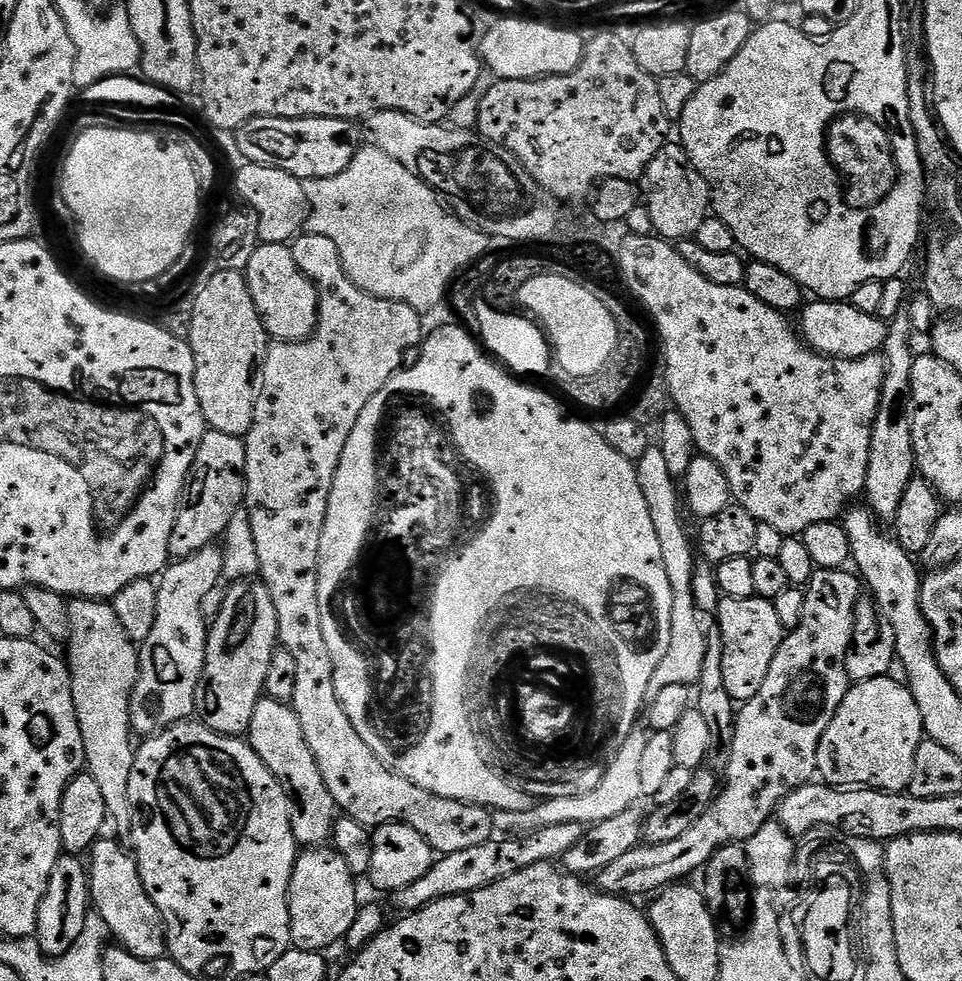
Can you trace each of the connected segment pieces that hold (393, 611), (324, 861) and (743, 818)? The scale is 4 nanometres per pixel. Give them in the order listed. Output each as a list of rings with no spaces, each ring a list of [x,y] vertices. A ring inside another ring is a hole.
[[[456,324],[438,329],[429,340],[427,337],[419,349],[420,357],[412,365],[409,363],[401,367],[390,378],[390,382],[386,382],[386,386],[382,386],[382,390],[378,390],[378,394],[366,402],[346,442],[346,450],[342,450],[333,492],[326,506],[322,542],[318,542],[318,614],[322,617],[322,638],[326,638],[326,650],[330,650],[334,666],[334,690],[338,694],[338,702],[342,702],[346,718],[350,718],[350,726],[354,726],[360,736],[367,737],[385,757],[393,758],[390,760],[393,772],[442,798],[477,804],[497,813],[528,812],[534,804],[534,797],[516,788],[491,763],[475,755],[474,748],[470,746],[470,733],[462,726],[462,710],[450,710],[452,706],[448,706],[450,686],[456,682],[460,667],[468,660],[469,635],[475,632],[476,623],[481,620],[486,606],[496,604],[496,600],[500,600],[504,592],[512,592],[513,587],[524,588],[525,582],[539,582],[552,588],[552,592],[564,592],[564,596],[572,596],[572,600],[580,600],[580,604],[597,609],[604,604],[605,592],[608,592],[612,580],[620,575],[620,580],[624,580],[624,588],[616,588],[616,592],[624,592],[624,596],[620,596],[620,600],[612,600],[612,604],[624,604],[624,608],[620,608],[620,612],[624,612],[624,624],[616,624],[616,628],[612,628],[608,644],[616,648],[622,672],[634,674],[632,684],[628,684],[628,696],[624,696],[624,732],[634,732],[636,719],[639,716],[641,719],[650,696],[654,670],[665,658],[666,646],[670,646],[670,610],[674,610],[674,594],[670,590],[666,565],[662,562],[662,550],[656,544],[658,534],[650,518],[650,506],[646,506],[642,486],[638,486],[635,463],[622,458],[622,454],[618,454],[618,450],[614,450],[606,438],[602,438],[599,427],[591,428],[584,420],[567,420],[560,413],[554,397],[531,388],[528,385],[531,383],[521,382],[515,375],[509,374],[481,347],[475,335],[472,337],[466,329],[459,328],[464,326]],[[490,400],[492,412],[480,420],[476,410],[480,410],[480,406]],[[466,448],[470,452],[490,454],[488,460],[492,460],[492,478],[480,472],[480,464],[475,464],[465,454]]]
[[[331,847],[309,848],[297,855],[288,891],[292,947],[324,952],[347,937],[358,911],[355,883],[350,866]]]
[[[835,568],[819,569],[804,592],[801,620],[798,626],[784,637],[778,654],[774,654],[774,662],[770,662],[770,670],[766,670],[766,682],[762,682],[762,690],[754,694],[754,698],[743,701],[736,713],[736,729],[734,742],[728,754],[728,769],[722,772],[722,787],[716,793],[716,800],[679,838],[661,844],[641,843],[635,848],[626,850],[610,866],[595,873],[594,884],[601,892],[611,896],[637,898],[647,892],[659,893],[670,884],[684,882],[691,872],[699,873],[708,860],[722,846],[738,844],[754,838],[762,826],[766,826],[775,817],[776,809],[793,788],[813,783],[816,771],[816,755],[822,734],[826,734],[826,726],[834,718],[842,698],[848,693],[850,681],[846,670],[846,658],[852,645],[854,630],[854,614],[856,603],[862,599],[862,581],[859,575],[851,571]]]

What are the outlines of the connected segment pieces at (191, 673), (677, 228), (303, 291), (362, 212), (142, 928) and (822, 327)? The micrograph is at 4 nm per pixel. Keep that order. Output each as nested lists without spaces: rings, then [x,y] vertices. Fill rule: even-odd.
[[[219,547],[203,548],[189,556],[181,556],[160,573],[156,586],[158,594],[158,614],[154,618],[154,630],[138,648],[140,654],[140,673],[130,698],[130,722],[133,733],[147,738],[163,732],[172,724],[189,719],[196,711],[196,687],[204,669],[206,642],[208,641],[209,621],[202,614],[202,598],[210,594],[221,583],[223,554]]]
[[[679,142],[665,143],[664,148],[654,154],[654,162],[650,162],[642,177],[642,192],[650,210],[653,233],[661,240],[669,242],[693,239],[698,226],[706,222],[714,208],[712,188],[706,178],[698,174],[694,162],[690,162],[686,154],[684,145]]]
[[[261,242],[250,258],[246,269],[246,279],[250,298],[254,298],[254,306],[262,318],[264,329],[267,330],[273,341],[296,344],[312,335],[318,322],[318,294],[310,282],[310,278],[306,278],[306,274],[302,274],[302,270],[298,270],[298,262],[294,262],[294,254],[288,244],[265,244]]]
[[[361,147],[356,157],[334,178],[310,180],[304,185],[308,199],[307,231],[330,238],[338,248],[346,274],[366,294],[402,302],[415,312],[427,314],[435,304],[445,303],[452,279],[488,252],[490,238],[479,228],[444,209],[445,201],[416,173],[394,162],[382,150]]]
[[[101,838],[92,845],[86,871],[90,881],[90,904],[108,927],[108,935],[119,947],[139,960],[163,960],[168,950],[164,919],[142,886],[135,855],[115,838]]]
[[[813,299],[803,309],[804,317],[798,320],[798,328],[803,339],[813,352],[821,356],[833,356],[849,360],[877,355],[883,349],[888,333],[888,324],[877,314],[862,314],[850,302]],[[809,307],[809,308],[808,308]],[[808,308],[808,309],[807,309]],[[804,331],[804,332],[803,332]]]

